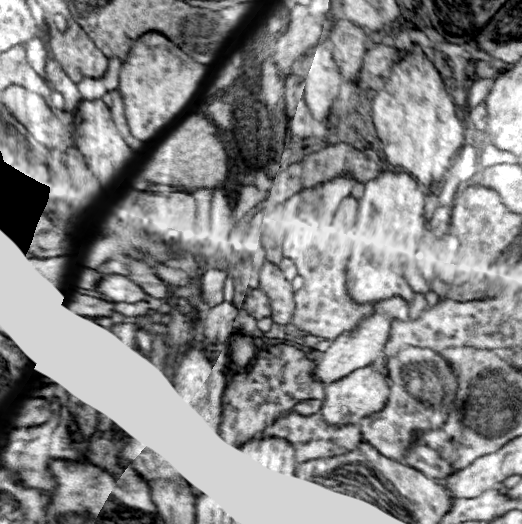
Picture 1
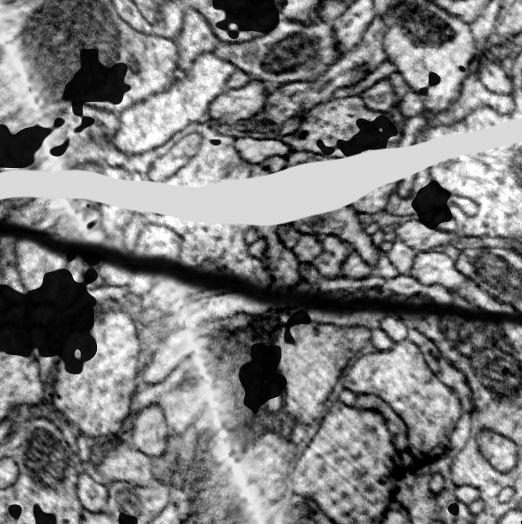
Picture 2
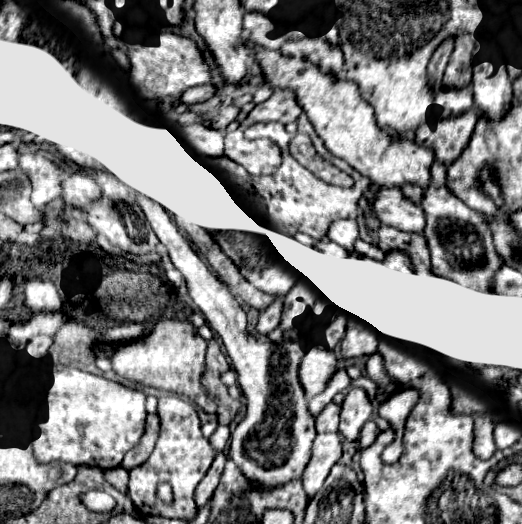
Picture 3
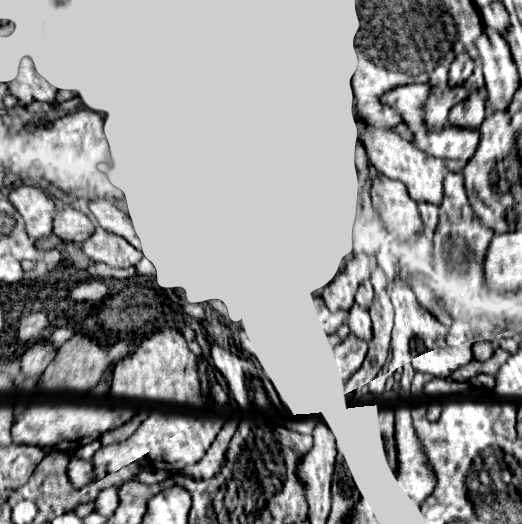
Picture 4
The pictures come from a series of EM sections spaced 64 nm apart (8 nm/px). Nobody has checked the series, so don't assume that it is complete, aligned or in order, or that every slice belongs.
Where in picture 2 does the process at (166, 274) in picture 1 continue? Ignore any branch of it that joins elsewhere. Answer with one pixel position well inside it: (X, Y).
(333, 253)

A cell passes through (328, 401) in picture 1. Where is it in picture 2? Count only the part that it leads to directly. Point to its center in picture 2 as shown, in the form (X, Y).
(189, 100)

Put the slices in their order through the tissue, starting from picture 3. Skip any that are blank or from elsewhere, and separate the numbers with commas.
3, 2, 4, 1

